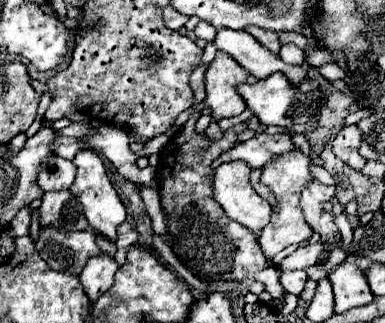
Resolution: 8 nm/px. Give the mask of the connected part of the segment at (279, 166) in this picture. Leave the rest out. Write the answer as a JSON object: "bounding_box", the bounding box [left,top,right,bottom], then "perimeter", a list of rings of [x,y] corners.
{"bounding_box":[260,149,314,259],"perimeter":[[[294,149],[292,153],[284,153],[280,157],[274,157],[268,165],[262,167],[260,181],[274,191],[276,201],[278,201],[278,207],[274,209],[272,219],[262,229],[262,237],[260,237],[260,247],[262,247],[264,255],[268,259],[272,259],[278,251],[286,249],[288,245],[302,243],[314,233],[312,227],[304,221],[304,215],[302,215],[302,209],[300,209],[300,193],[304,191],[304,187],[310,181],[314,181],[314,175],[310,173],[310,157],[304,155],[300,149]]]}

